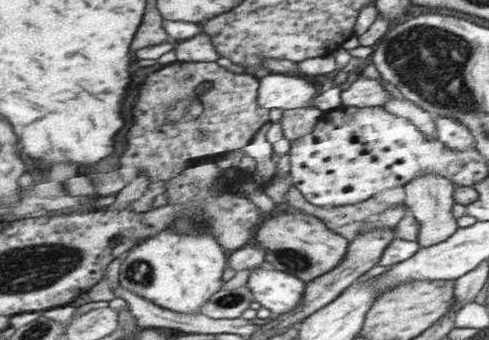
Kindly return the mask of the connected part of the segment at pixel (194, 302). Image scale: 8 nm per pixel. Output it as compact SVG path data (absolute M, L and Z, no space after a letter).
M166 230L135 246L127 257L123 257L119 279L123 287L136 291L147 299L155 300L155 303L167 309L197 315L201 314L203 305L225 287L223 275L230 263L230 256L228 249L214 233L188 234L177 230Z

